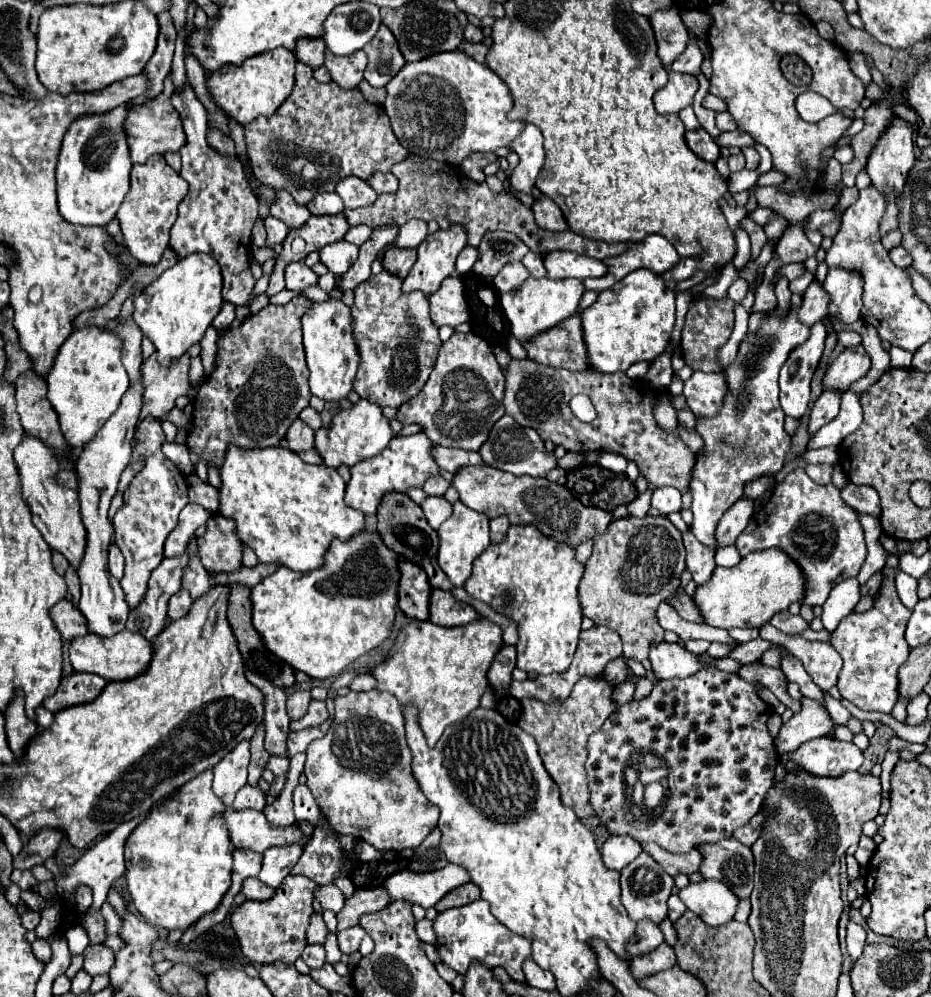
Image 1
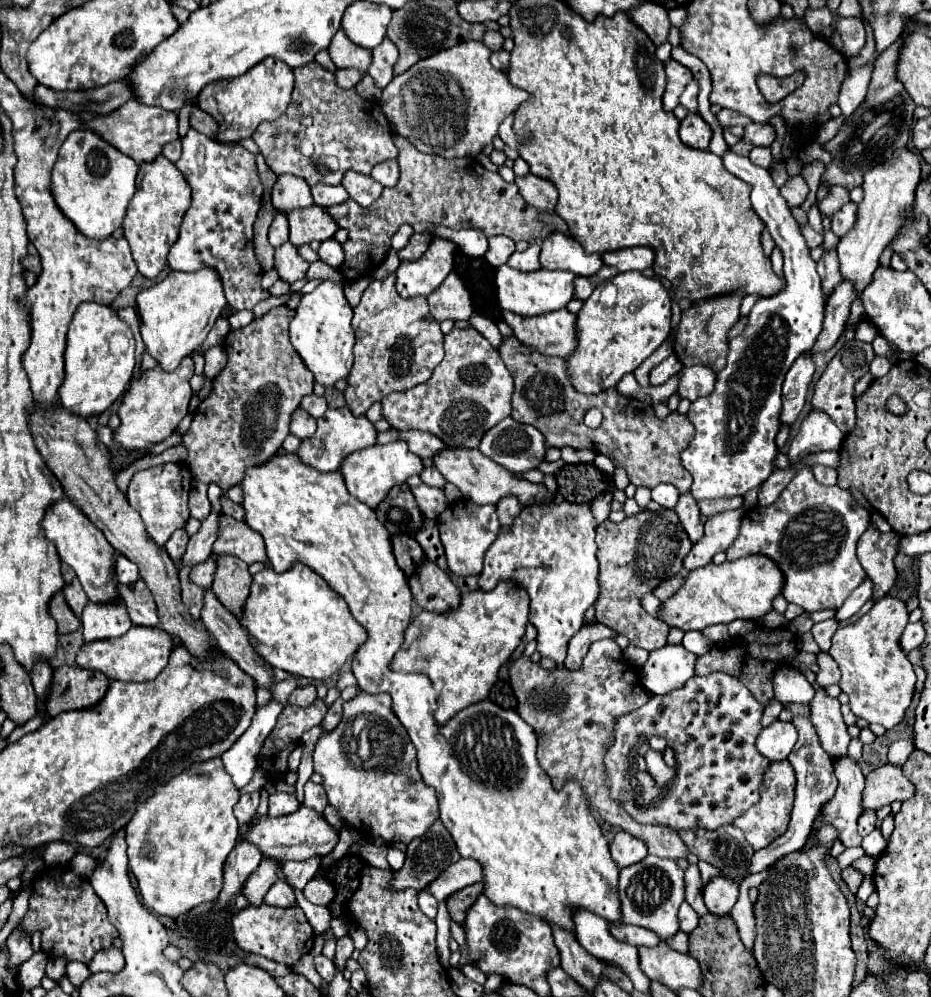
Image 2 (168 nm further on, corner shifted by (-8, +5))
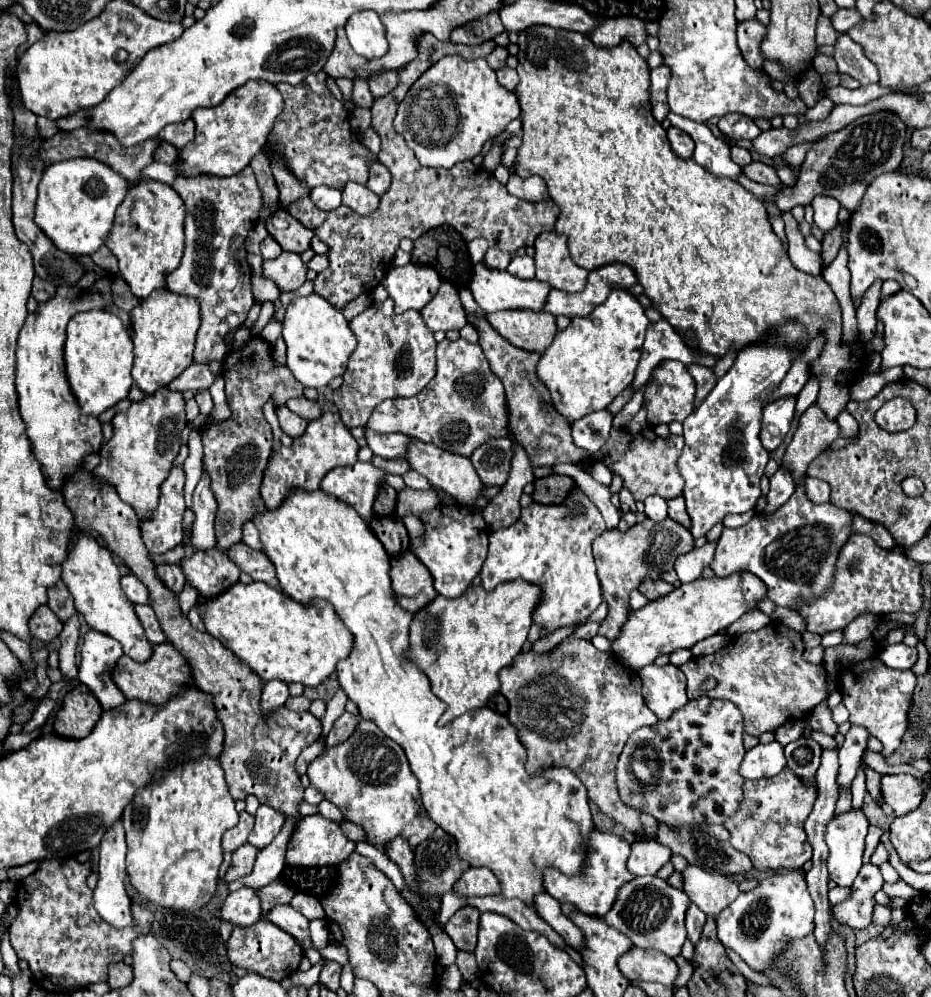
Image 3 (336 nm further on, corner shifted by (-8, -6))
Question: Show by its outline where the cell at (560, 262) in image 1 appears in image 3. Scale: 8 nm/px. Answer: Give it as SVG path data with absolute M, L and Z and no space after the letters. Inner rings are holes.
M556 231L540 233L534 241L536 279L560 291L580 291L586 285L588 271L580 269L566 249L566 237Z

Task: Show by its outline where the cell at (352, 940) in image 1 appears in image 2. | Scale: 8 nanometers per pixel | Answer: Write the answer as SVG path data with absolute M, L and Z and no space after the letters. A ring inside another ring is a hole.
M348 934L342 936L342 938L338 938L336 940L336 966L340 966L344 970L344 962L352 956L352 952L354 952L352 938Z

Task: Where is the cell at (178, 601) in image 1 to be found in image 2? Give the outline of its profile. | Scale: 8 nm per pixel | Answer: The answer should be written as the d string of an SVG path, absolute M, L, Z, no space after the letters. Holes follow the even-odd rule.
M182 568L180 570L180 588L182 588L182 602L186 604L186 608L190 610L192 618L198 620L200 618L200 610L202 610L202 588L196 586L190 580L190 568Z

